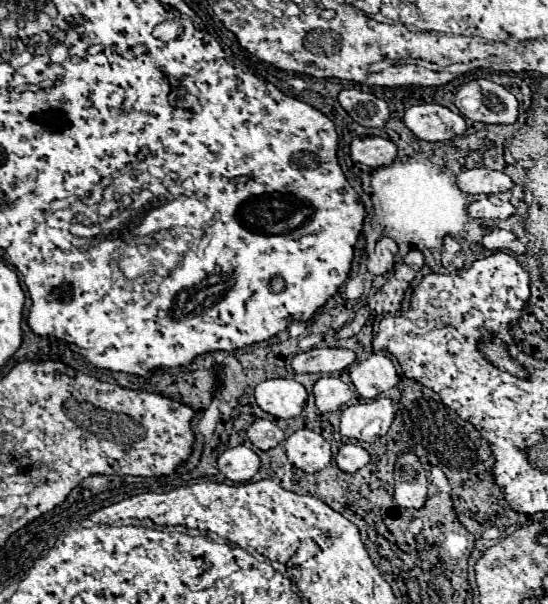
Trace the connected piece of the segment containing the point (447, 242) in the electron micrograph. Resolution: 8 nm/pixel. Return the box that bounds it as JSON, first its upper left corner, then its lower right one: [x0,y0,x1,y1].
[442,236,464,272]

